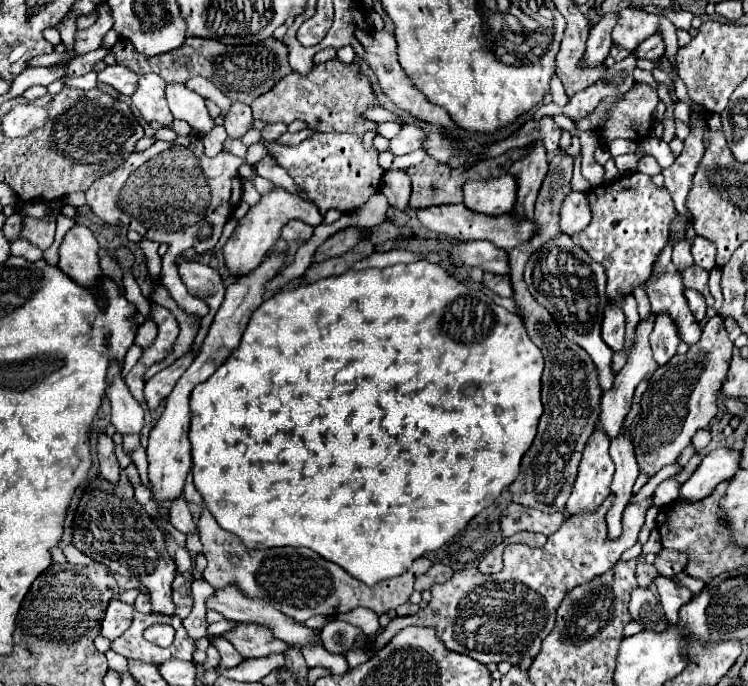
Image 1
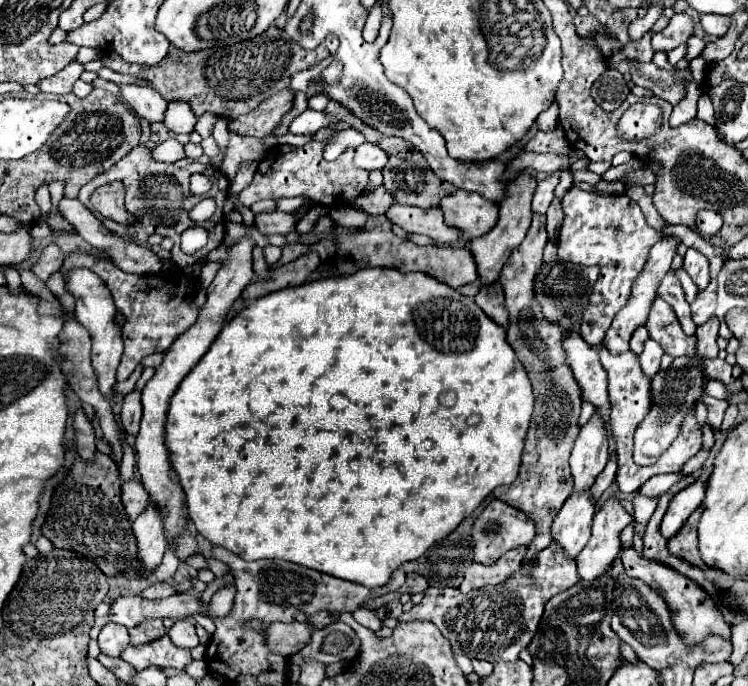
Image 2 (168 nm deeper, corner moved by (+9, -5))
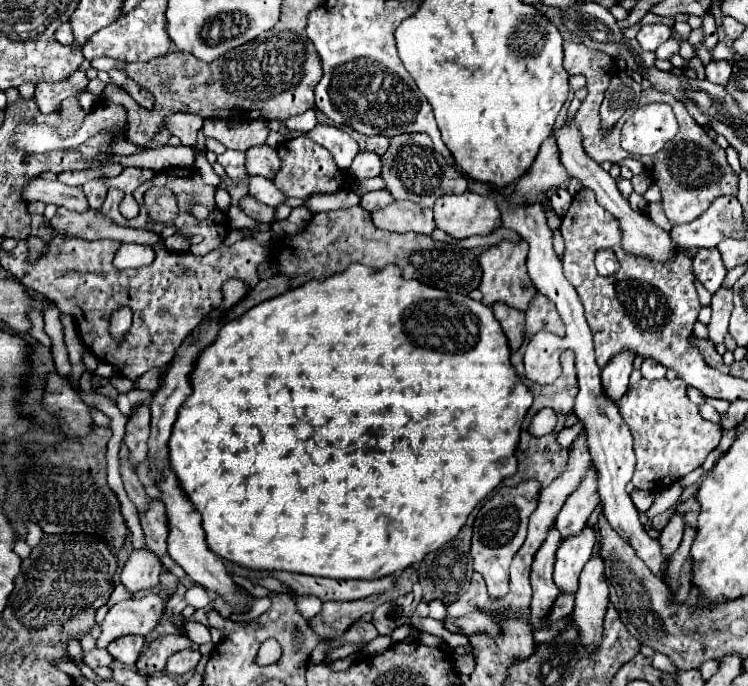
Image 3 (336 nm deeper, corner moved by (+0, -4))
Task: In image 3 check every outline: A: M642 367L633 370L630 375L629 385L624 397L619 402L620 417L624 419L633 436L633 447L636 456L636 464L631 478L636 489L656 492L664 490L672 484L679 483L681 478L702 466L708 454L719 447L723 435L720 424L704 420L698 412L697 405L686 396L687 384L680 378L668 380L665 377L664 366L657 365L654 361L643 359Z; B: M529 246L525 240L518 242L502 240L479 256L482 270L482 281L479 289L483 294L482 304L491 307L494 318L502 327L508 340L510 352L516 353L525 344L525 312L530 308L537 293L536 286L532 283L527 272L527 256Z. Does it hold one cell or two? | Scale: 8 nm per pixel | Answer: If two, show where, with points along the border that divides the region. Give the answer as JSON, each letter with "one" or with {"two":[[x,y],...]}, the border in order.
{"A":{"two":[[639,370],[648,380],[658,380],[665,377]]},"B":{"two":[[491,307],[496,302],[503,302],[509,307],[524,313]]}}

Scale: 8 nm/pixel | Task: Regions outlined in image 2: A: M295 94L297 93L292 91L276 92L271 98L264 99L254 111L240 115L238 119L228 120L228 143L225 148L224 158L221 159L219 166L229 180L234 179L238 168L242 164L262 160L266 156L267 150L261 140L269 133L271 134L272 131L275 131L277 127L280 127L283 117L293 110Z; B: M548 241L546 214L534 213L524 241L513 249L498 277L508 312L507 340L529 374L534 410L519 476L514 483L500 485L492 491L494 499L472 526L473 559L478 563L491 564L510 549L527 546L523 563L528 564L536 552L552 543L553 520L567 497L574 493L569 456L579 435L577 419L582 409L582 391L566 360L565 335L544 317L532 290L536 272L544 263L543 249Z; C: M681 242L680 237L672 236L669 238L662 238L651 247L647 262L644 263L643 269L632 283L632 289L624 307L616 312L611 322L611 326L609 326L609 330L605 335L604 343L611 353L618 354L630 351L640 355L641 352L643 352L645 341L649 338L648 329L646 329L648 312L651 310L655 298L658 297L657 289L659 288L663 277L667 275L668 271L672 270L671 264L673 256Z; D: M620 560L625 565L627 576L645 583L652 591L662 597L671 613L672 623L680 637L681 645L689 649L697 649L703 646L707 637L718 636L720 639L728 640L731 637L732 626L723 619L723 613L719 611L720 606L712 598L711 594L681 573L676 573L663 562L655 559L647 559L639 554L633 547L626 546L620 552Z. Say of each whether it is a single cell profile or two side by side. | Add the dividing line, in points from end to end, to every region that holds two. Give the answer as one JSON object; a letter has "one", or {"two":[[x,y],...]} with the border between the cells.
{"A":{"two":[[229,130],[245,134],[261,138]]},"B":{"two":[[494,499],[507,502],[532,522],[535,537],[527,546]]},"C":{"two":[[645,325],[641,324],[630,335],[630,350]]},"D":"one"}

